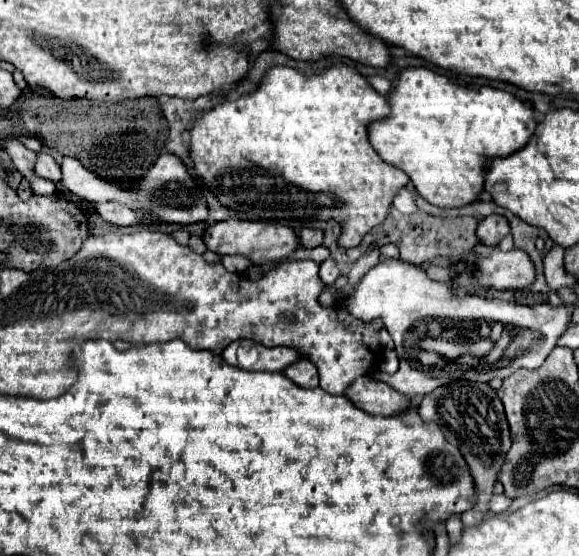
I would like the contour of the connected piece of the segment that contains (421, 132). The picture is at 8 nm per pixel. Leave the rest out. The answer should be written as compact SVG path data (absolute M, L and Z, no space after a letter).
M406 67L398 73L392 91L386 95L390 115L382 121L374 121L368 127L368 139L386 163L402 169L416 191L432 205L438 207L462 207L478 197L482 191L482 163L488 157L508 155L522 149L534 133L536 121L532 111L522 105L518 97L508 91L494 89L490 85L458 87L446 75L434 73L426 67Z

